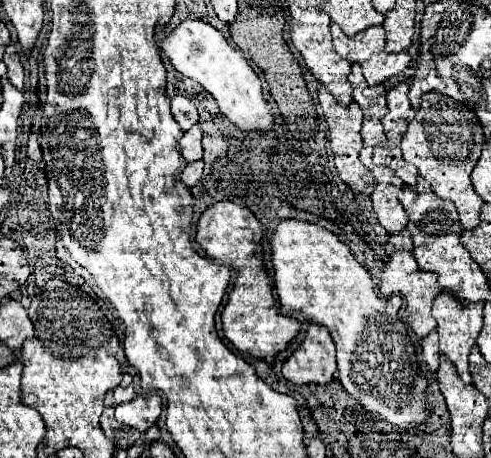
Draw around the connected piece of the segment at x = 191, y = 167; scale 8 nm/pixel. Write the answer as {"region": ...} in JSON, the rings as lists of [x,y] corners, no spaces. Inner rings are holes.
{"region":[[[194,161],[194,163],[188,163],[188,165],[182,169],[182,181],[184,181],[186,187],[198,185],[200,175],[202,175],[202,167],[204,167],[202,161]]]}

